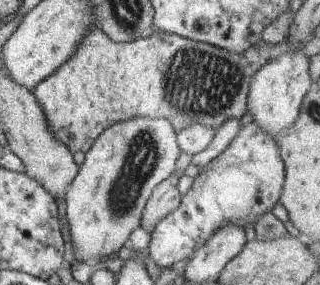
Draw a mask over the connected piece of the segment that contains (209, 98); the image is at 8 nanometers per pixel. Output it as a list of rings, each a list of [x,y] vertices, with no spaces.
[[[96,25],[89,35],[83,37],[83,43],[75,55],[53,75],[40,81],[32,92],[55,137],[63,141],[63,145],[67,145],[72,154],[87,153],[93,142],[108,127],[134,117],[167,117],[176,134],[181,133],[185,127],[191,127],[193,123],[201,123],[217,131],[229,119],[241,120],[248,111],[246,103],[251,79],[269,59],[271,53],[267,45],[265,53],[261,53],[261,47],[257,44],[243,53],[233,53],[209,43],[157,29],[149,37],[115,43]]]

